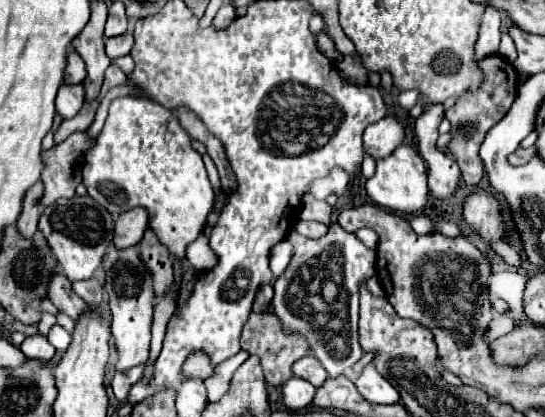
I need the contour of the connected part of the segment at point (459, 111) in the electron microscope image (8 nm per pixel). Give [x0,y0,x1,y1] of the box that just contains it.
[447,56,517,184]

